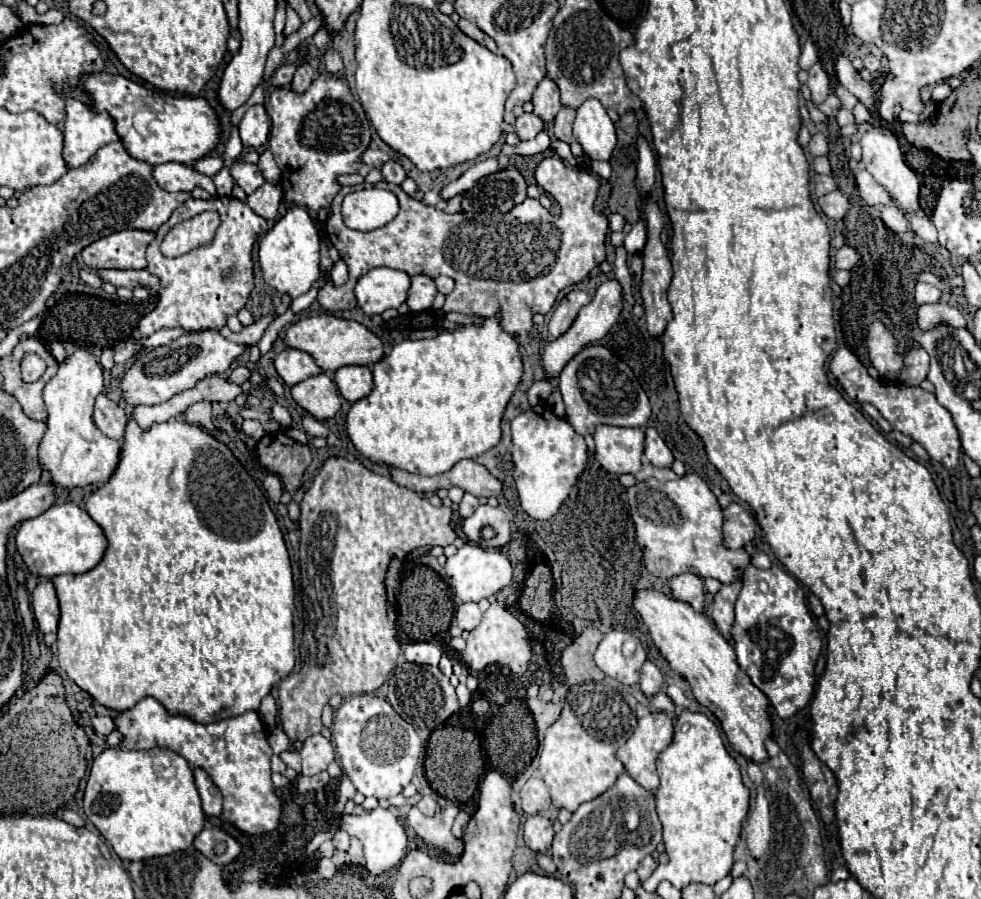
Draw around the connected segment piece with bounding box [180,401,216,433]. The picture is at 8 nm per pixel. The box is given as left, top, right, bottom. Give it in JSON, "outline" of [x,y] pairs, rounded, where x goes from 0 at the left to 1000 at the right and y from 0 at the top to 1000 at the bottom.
{"outline":[[[204,446],[204,448],[194,451],[183,464],[186,464],[188,468],[198,471],[198,473],[210,477],[212,482],[216,482],[216,479],[220,479],[220,475],[218,475],[218,471],[216,471],[214,457],[216,457],[216,455],[214,455],[214,448],[212,448],[212,446]]]}

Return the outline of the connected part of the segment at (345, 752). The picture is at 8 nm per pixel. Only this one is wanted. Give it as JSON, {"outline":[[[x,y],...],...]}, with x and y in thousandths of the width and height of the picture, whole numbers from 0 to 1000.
{"outline":[[[373,771],[353,775],[340,793],[338,824],[343,826],[349,858],[369,884],[385,889],[396,889],[406,882],[422,885],[423,875],[416,871],[422,860],[433,860],[432,829],[422,809],[414,804],[393,778]]]}

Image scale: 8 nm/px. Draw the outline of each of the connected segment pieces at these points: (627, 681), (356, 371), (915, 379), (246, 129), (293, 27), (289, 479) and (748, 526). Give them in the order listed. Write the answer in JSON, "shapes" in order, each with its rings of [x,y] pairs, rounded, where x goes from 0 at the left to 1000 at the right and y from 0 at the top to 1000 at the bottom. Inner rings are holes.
{"shapes":[[[[624,700],[612,713],[606,735],[620,753],[634,762],[648,762],[654,737],[659,735],[659,723],[643,702]]],[[[365,406],[347,408],[345,413],[340,413],[340,426],[345,428],[349,442],[355,444],[357,448],[373,442],[381,430],[377,408],[365,408]]],[[[930,388],[922,397],[922,410],[915,424],[924,428],[938,428],[946,417],[946,408],[948,408],[946,393],[942,388]]],[[[259,117],[251,123],[251,128],[245,135],[245,155],[249,164],[265,166],[273,159],[275,148],[275,132],[271,128],[269,117]]],[[[294,8],[292,10],[292,14],[294,14],[294,19],[292,19],[292,30],[290,30],[290,39],[294,41],[296,37],[300,37],[300,34],[304,34],[306,30],[308,30],[308,23],[306,23],[306,19],[304,19],[304,14],[298,10],[298,8]]],[[[290,479],[271,482],[261,495],[261,506],[271,524],[281,526],[287,533],[290,544],[296,551],[306,544],[308,528],[318,515],[316,497],[302,493]]],[[[744,560],[738,566],[738,604],[744,611],[754,611],[769,600],[771,580],[754,560]]]]}

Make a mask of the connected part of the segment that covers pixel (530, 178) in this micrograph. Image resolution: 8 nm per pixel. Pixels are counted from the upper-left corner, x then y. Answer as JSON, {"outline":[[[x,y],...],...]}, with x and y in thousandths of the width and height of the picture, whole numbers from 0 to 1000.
{"outline":[[[557,168],[557,170],[544,172],[544,175],[522,172],[522,175],[520,175],[520,186],[528,188],[528,190],[532,192],[532,197],[536,199],[536,204],[538,204],[538,206],[544,206],[544,204],[546,204],[546,199],[544,199],[544,188],[546,188],[546,184],[548,184],[555,175],[559,175],[561,170],[563,170],[563,168]]]}

